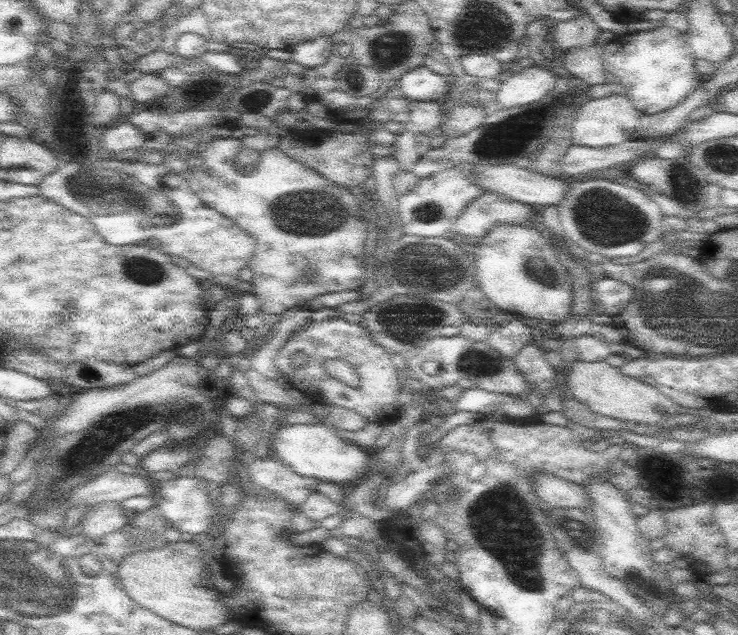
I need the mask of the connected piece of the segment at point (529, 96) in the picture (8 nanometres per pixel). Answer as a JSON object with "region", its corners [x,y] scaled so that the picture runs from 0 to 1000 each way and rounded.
{"region":[[[722,99],[717,107],[682,121],[675,145],[678,172],[710,167],[734,157],[740,146],[753,134],[756,120],[749,106],[734,107]]]}

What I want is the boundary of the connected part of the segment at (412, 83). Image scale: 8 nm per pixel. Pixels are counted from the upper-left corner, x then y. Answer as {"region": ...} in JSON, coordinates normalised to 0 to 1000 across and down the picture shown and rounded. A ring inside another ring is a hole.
{"region":[[[572,101],[545,118],[538,134],[553,157],[600,161],[610,145],[611,126]]]}

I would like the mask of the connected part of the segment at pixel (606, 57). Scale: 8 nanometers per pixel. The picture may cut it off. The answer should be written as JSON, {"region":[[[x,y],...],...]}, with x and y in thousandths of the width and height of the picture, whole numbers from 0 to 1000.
{"region":[[[898,39],[875,50],[858,54],[850,50],[846,55],[835,57],[829,66],[818,74],[817,99],[820,109],[828,123],[839,124],[867,181],[873,178],[882,181],[915,169],[954,128],[955,123],[946,113],[942,102],[944,91],[932,60],[930,52]]]}

